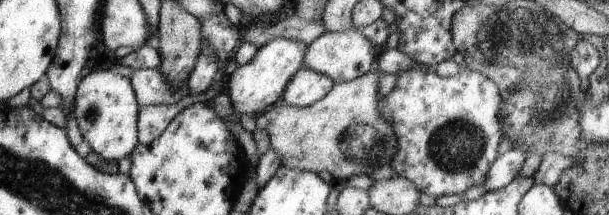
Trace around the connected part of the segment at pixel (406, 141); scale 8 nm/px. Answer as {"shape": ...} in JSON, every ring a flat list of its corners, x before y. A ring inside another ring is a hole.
{"shape":[[420,63,415,64,411,70,405,70,405,72,398,71,396,74,397,84,395,84,393,91,388,96,385,96,382,111,383,118,385,118,387,122,391,122,391,128,395,130,395,136,397,136,399,150,397,150,397,154,395,154,393,160,391,160,391,166,393,170,395,170,395,174,402,178,410,179,411,182,415,182,415,186,417,186,419,190,436,199,444,195,449,196,465,193,472,186,483,185,483,182,486,181,485,177,491,172,492,166,498,160,497,156,499,156,499,152,497,152,497,148,499,148,499,142,501,142,501,138,503,138,503,134,501,134,503,128,501,128,501,124,499,124,501,94,499,94,497,84,493,84,487,76,483,76,483,74,477,71,471,71,466,67,462,67,460,72,455,74,455,76,451,76,451,78,441,78,441,76,437,76,434,69,425,68]]}

